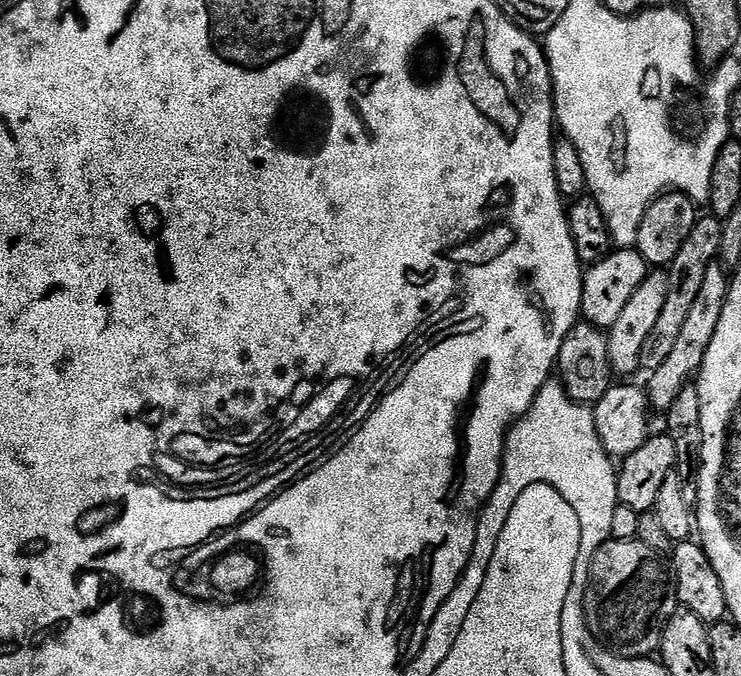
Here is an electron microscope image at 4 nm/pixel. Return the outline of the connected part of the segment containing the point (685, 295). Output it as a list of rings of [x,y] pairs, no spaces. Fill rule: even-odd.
[[[704,214],[699,217],[690,230],[690,238],[682,242],[682,250],[678,250],[678,258],[674,258],[672,264],[667,265],[668,273],[668,293],[666,302],[662,306],[662,314],[658,318],[654,330],[650,333],[650,338],[646,338],[646,343],[642,346],[640,355],[640,366],[645,373],[651,374],[666,362],[666,357],[671,353],[677,342],[678,334],[682,330],[682,325],[686,322],[690,309],[694,306],[694,298],[698,298],[698,289],[702,287],[703,280],[706,279],[706,270],[717,263],[722,246],[722,223],[711,214]]]

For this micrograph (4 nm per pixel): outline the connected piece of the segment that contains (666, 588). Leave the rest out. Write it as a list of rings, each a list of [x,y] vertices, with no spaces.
[[[609,538],[602,547],[594,554],[592,559],[592,568],[588,572],[588,588],[584,591],[584,622],[588,625],[588,631],[598,641],[601,640],[608,648],[613,648],[617,657],[630,656],[633,658],[648,658],[659,649],[662,642],[662,634],[670,622],[670,618],[678,610],[678,601],[676,599],[676,578],[670,567],[669,561],[661,553],[650,550],[641,540],[613,540]]]

